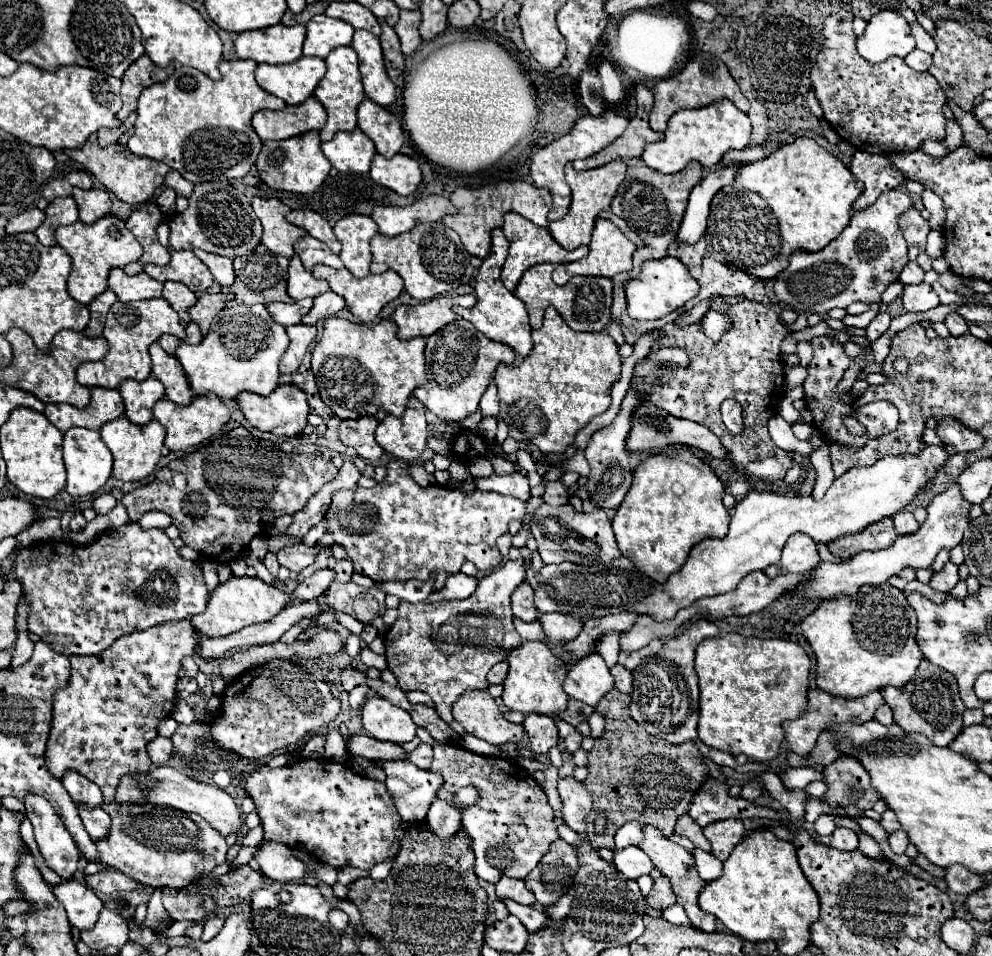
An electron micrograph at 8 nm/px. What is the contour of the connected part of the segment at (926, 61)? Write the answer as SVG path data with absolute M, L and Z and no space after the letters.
M913 50L913 52L905 58L905 62L907 62L913 70L917 70L917 72L927 72L929 66L931 66L931 54L921 52L921 50Z

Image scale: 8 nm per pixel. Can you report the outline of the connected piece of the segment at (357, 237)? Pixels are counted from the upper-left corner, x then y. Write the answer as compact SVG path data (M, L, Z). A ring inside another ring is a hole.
M349 214L335 224L333 232L343 246L339 258L343 260L345 268L351 270L351 274L357 278L367 276L371 262L369 240L377 234L375 220L363 214Z

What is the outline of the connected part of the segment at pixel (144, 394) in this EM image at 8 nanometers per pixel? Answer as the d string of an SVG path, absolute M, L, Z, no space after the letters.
M155 376L145 378L143 382L137 380L123 380L119 384L119 392L125 404L125 416L143 426L153 418L153 406L159 398L163 398L163 384L155 380Z

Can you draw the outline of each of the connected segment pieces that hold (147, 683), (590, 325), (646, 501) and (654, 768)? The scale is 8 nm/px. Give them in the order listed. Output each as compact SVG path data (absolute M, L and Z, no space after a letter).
M171 620L171 624L159 624L159 626L153 626L149 630L143 630L143 632L131 632L127 636L121 636L111 648L107 648L107 652L103 654L95 654L95 656L69 656L69 662L71 662L71 676L69 676L69 682L67 686L59 688L53 696L53 724L51 724L51 734L49 734L49 742L47 742L47 750L45 750L45 758L47 758L47 768L51 770L53 776L61 778L65 770L79 770L81 774L85 774L91 782L95 782L101 790L103 790L103 802L113 802L113 794L115 794L115 786L119 784L119 778L123 774L131 774L131 772L149 772L151 770L151 758L147 756L147 750L145 750L145 744L149 740L153 740L157 736L157 722L161 722L163 718L167 718L173 708L175 708L175 698L177 698L177 692L175 692L175 684L177 684L177 674L181 670L181 662L183 658L189 658L197 652L197 632L195 628L191 626L189 620Z
M537 264L529 268L517 288L515 296L521 298L527 306L531 328L541 328L541 320L545 314L545 308L555 306L557 312L563 316L563 320L579 332L601 332L609 324L609 310L613 302L613 284L609 278L599 278L599 276L573 276L565 286L557 286L551 280L551 272L556 268L555 264Z
M667 450L651 454L635 468L633 484L613 518L613 532L621 554L627 556L643 574L663 584L667 576L679 572L695 544L699 544L703 538L723 538L727 534L729 512L721 502L723 492L725 488L715 472L691 450Z
M613 688L595 706L595 710L605 716L605 730L589 752L589 776L585 784L593 794L591 820L595 820L599 812L607 814L607 830L603 834L593 832L593 822L587 824L587 840L595 850L613 850L613 836L617 828L631 820L651 824L665 836L671 836L675 820L687 812L693 792L703 780L707 780L709 774L693 742L675 746L667 744L667 740L649 736L647 730L635 724L635 720L629 716L629 702L629 694Z

